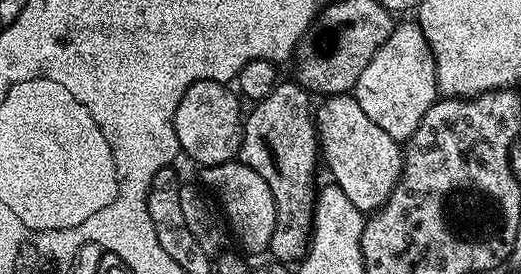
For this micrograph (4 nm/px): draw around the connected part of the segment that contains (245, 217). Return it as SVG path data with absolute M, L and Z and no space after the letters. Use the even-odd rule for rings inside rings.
M242 160L204 166L198 173L200 180L215 193L236 240L244 246L242 249L248 255L259 254L262 250L263 253L270 251L273 228L277 228L277 204L273 200L273 191L269 189L269 184L265 184L264 178L253 172L253 168L246 166Z

